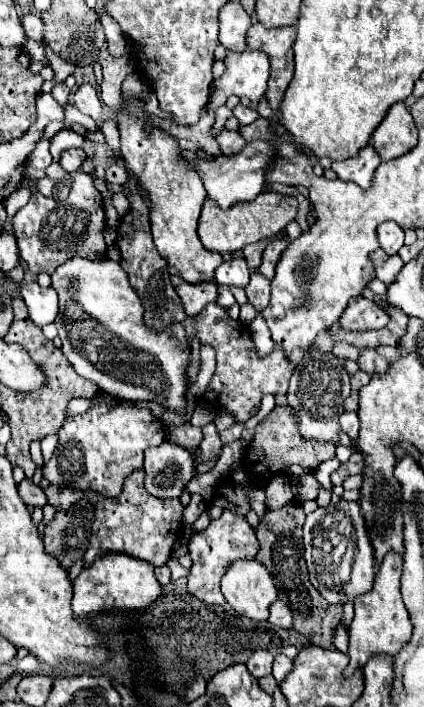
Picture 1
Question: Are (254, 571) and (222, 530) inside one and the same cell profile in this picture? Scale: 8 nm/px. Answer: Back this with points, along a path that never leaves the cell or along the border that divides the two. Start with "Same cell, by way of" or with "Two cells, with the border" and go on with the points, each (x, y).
Two cells, with the border (225, 603), (225, 598), (221, 591), (221, 581), (224, 577), (224, 574), (228, 571), (229, 565), (232, 565), (233, 561), (239, 559), (255, 559)

